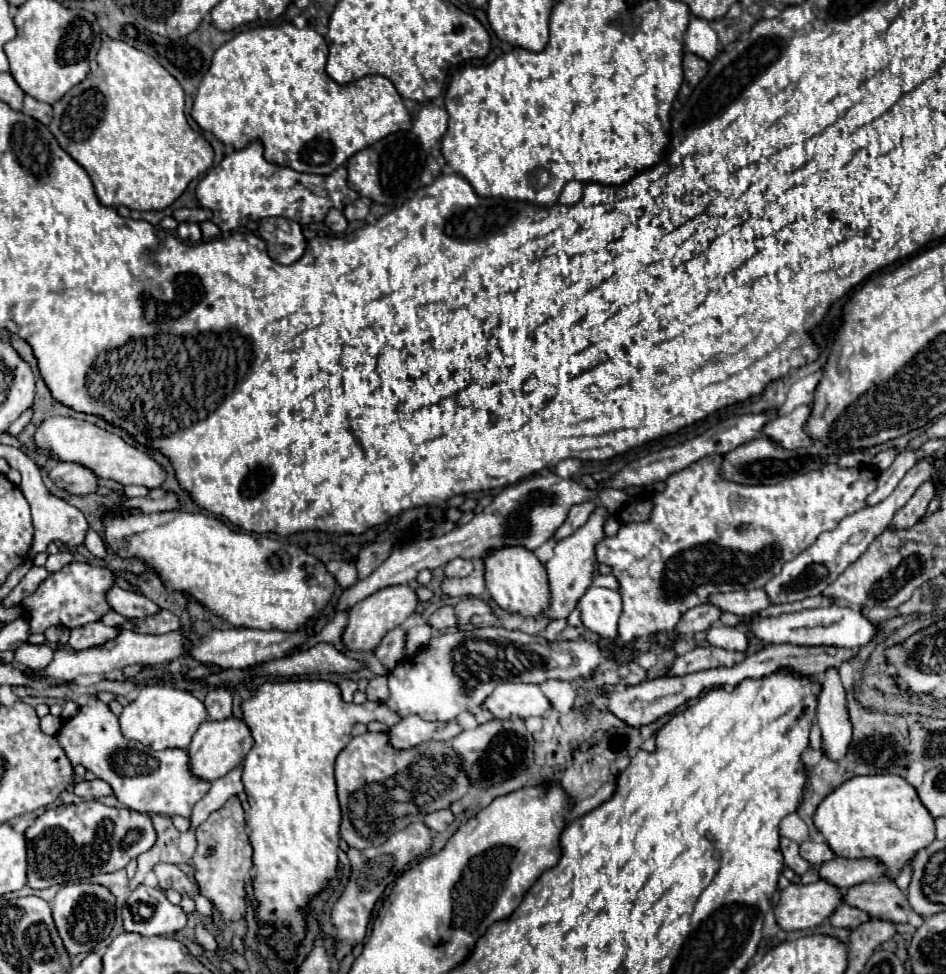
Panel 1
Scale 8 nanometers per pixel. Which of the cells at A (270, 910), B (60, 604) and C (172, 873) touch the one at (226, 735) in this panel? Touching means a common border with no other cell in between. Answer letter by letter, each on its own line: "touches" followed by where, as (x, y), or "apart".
A: touches (252, 739)
B: apart
C: apart

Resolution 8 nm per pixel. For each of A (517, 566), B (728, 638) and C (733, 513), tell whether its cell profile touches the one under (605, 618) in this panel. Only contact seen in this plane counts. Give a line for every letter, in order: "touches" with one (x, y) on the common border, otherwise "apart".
A: apart
B: apart
C: touches (620, 614)

